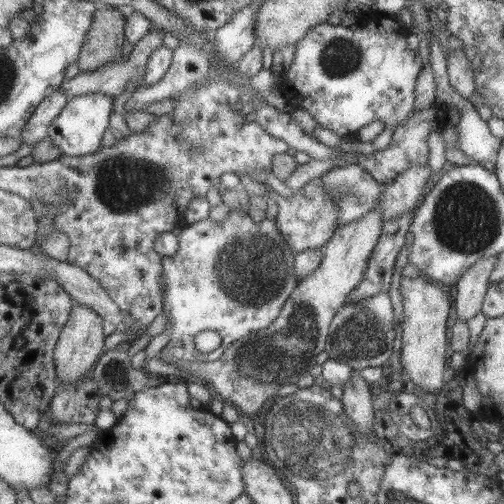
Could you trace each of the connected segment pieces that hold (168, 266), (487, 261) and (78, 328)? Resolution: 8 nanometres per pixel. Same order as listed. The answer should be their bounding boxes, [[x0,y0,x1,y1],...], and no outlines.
[[156,211,299,364],[454,255,497,321],[53,304,105,385]]

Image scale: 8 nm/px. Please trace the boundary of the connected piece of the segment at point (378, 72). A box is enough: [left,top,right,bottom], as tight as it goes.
[280,20,425,137]

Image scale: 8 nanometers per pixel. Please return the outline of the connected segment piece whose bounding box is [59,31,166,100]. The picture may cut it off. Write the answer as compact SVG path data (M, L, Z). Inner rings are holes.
M150 31L137 43L133 44L131 53L125 57L119 57L114 62L109 62L104 66L101 66L94 72L79 72L71 80L63 78L62 84L59 89L63 89L67 93L67 100L74 96L84 95L87 93L101 93L110 97L115 97L127 86L127 82L130 82L133 87L139 88L145 76L146 65L151 52L157 50L161 46L161 39L166 32Z

